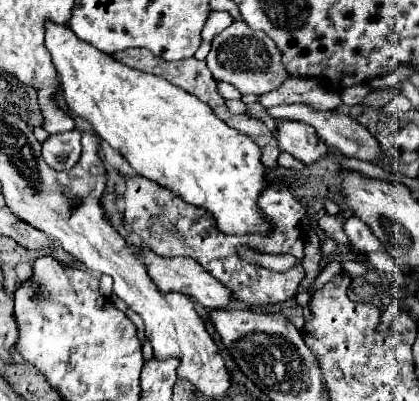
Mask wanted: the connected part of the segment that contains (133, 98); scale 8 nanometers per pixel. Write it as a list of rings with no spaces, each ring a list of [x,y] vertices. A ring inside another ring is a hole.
[[[47,21],[45,47],[51,53],[53,65],[57,69],[57,79],[61,83],[63,97],[71,115],[77,115],[91,123],[93,131],[113,149],[117,149],[139,175],[171,187],[171,191],[175,191],[187,203],[213,213],[217,225],[225,233],[269,233],[269,225],[257,209],[257,195],[265,187],[267,179],[263,173],[259,147],[251,139],[247,139],[247,135],[227,127],[227,123],[215,117],[211,107],[203,105],[195,95],[183,91],[181,87],[175,87],[159,75],[143,73],[119,63],[115,57],[79,39],[67,25]]]

